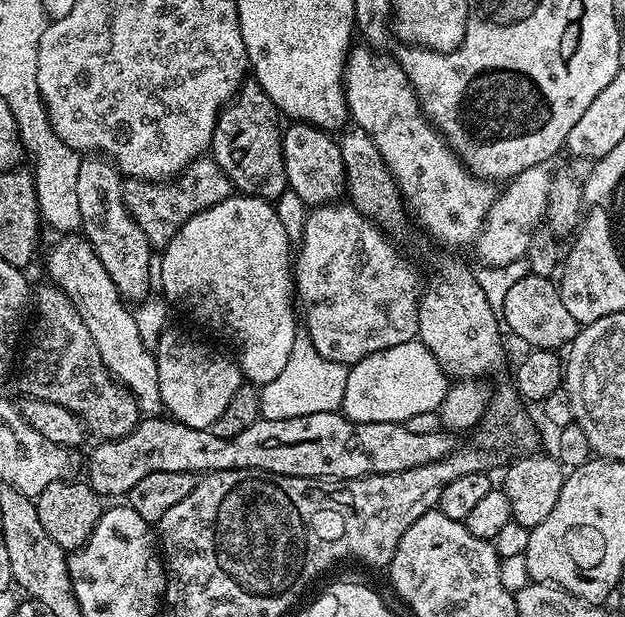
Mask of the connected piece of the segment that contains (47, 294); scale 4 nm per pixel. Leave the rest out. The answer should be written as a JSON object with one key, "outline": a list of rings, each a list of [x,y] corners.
{"outline":[[[47,286],[47,289],[40,291],[35,297],[35,323],[33,333],[23,355],[21,363],[21,373],[19,375],[19,385],[24,396],[37,399],[44,399],[49,403],[56,403],[67,408],[79,420],[85,424],[86,430],[93,433],[101,441],[118,441],[120,437],[125,437],[133,430],[139,420],[139,410],[137,401],[132,393],[125,390],[107,371],[106,364],[99,355],[99,349],[95,341],[90,336],[90,331],[83,324],[78,312],[69,299],[67,299],[61,289],[54,286]]]}

